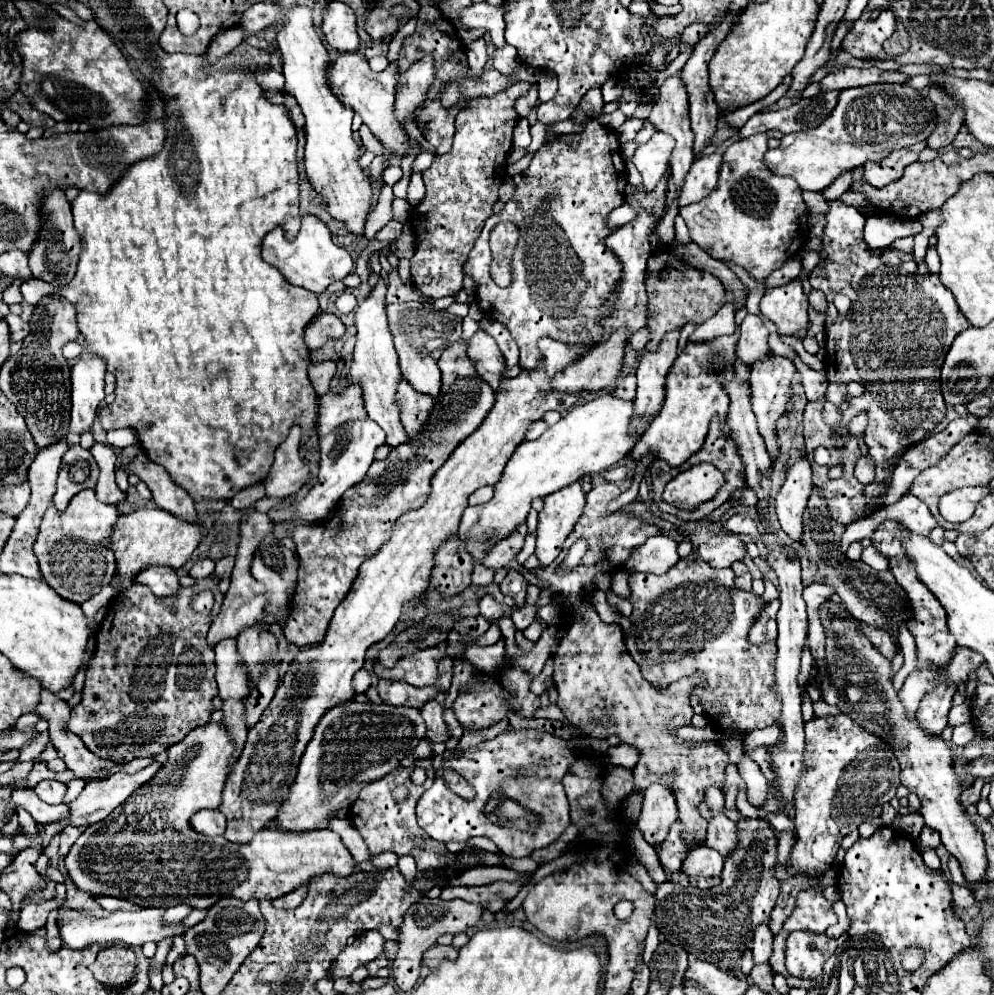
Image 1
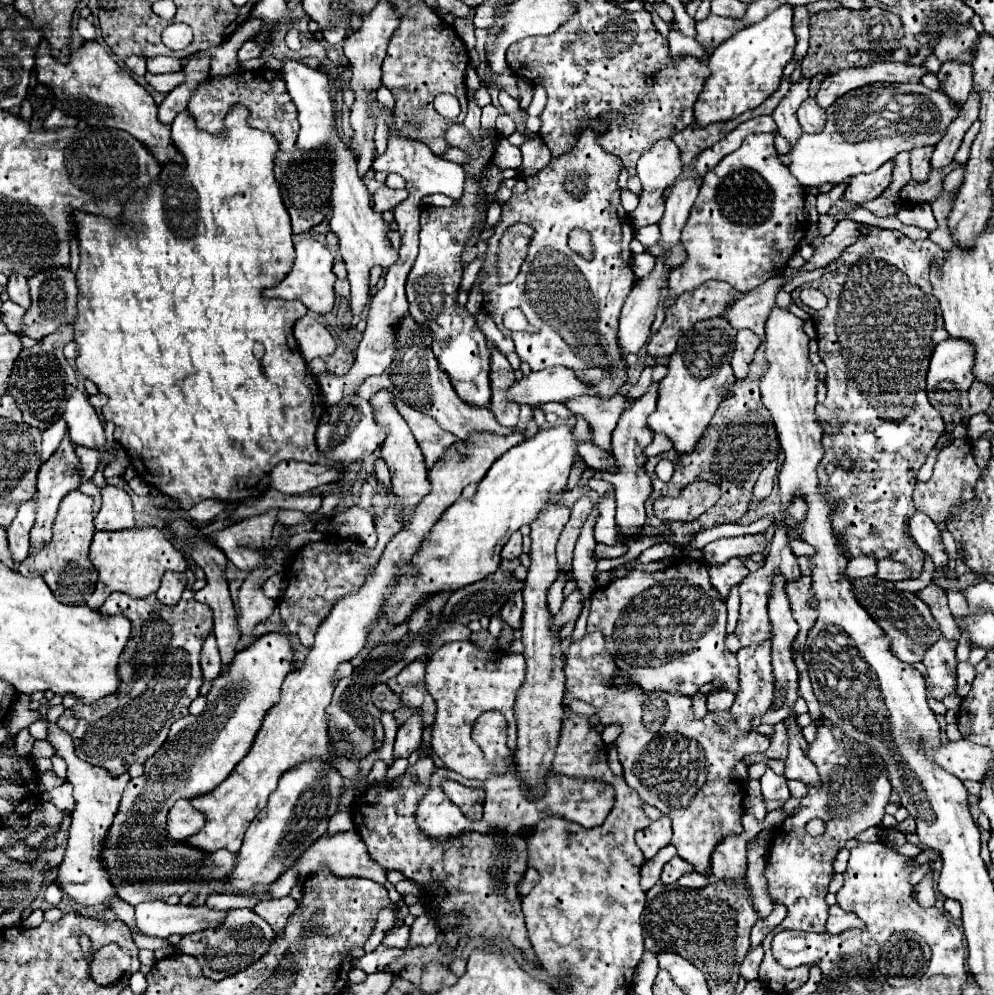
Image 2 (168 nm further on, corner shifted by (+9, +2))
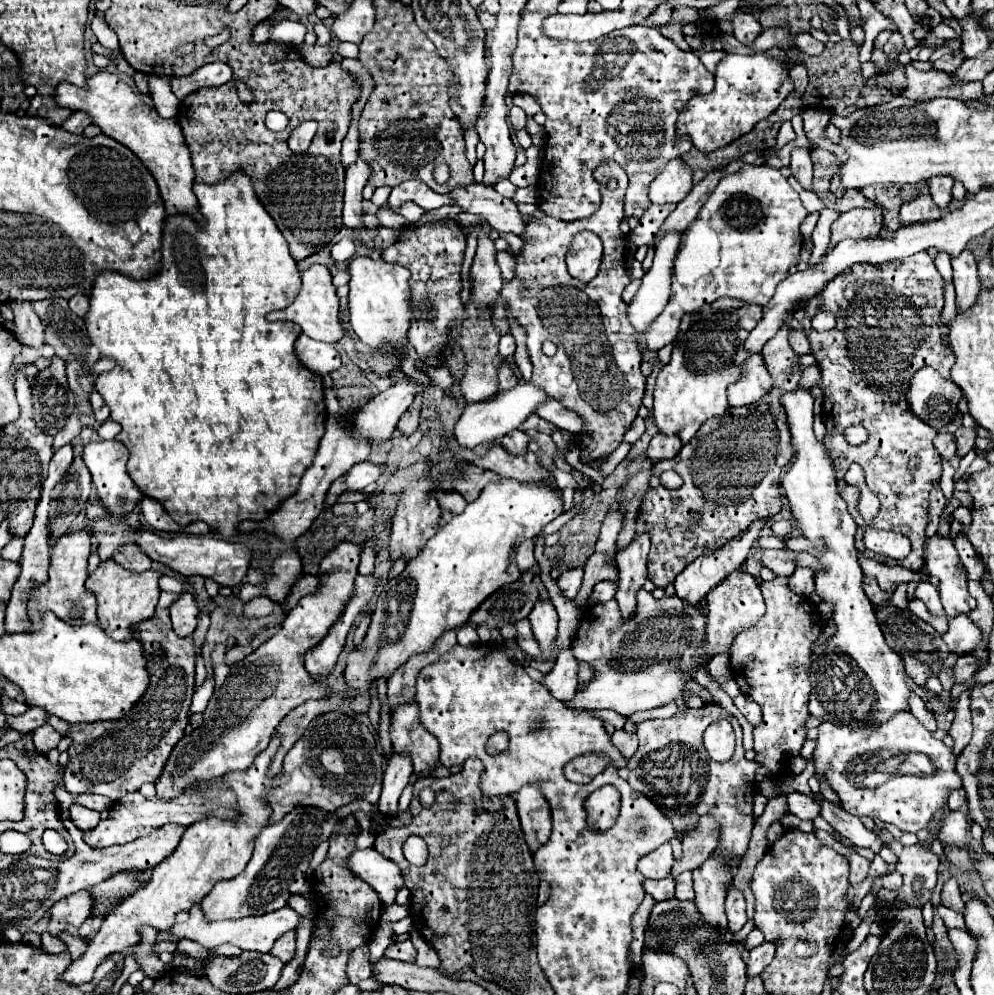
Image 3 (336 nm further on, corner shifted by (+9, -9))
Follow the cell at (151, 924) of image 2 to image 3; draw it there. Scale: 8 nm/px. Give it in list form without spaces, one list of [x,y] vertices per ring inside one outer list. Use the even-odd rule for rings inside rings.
[[[196,904],[196,908],[190,910],[190,920],[184,924],[176,924],[170,934],[176,938],[188,938],[198,944],[202,944],[208,950],[214,950],[220,944],[236,944],[244,950],[256,950],[256,952],[270,952],[272,944],[286,932],[292,932],[298,928],[302,916],[294,912],[290,906],[284,906],[276,912],[268,912],[264,916],[250,916],[250,918],[240,918],[240,920],[222,920],[222,922],[206,922],[202,908]]]

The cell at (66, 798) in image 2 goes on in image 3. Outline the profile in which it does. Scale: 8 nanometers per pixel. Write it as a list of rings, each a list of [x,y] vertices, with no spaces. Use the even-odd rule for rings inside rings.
[[[72,804],[70,814],[72,814],[72,822],[74,822],[80,830],[92,830],[92,828],[96,828],[96,824],[100,822],[100,812],[90,810],[90,808],[82,806],[82,804]]]

